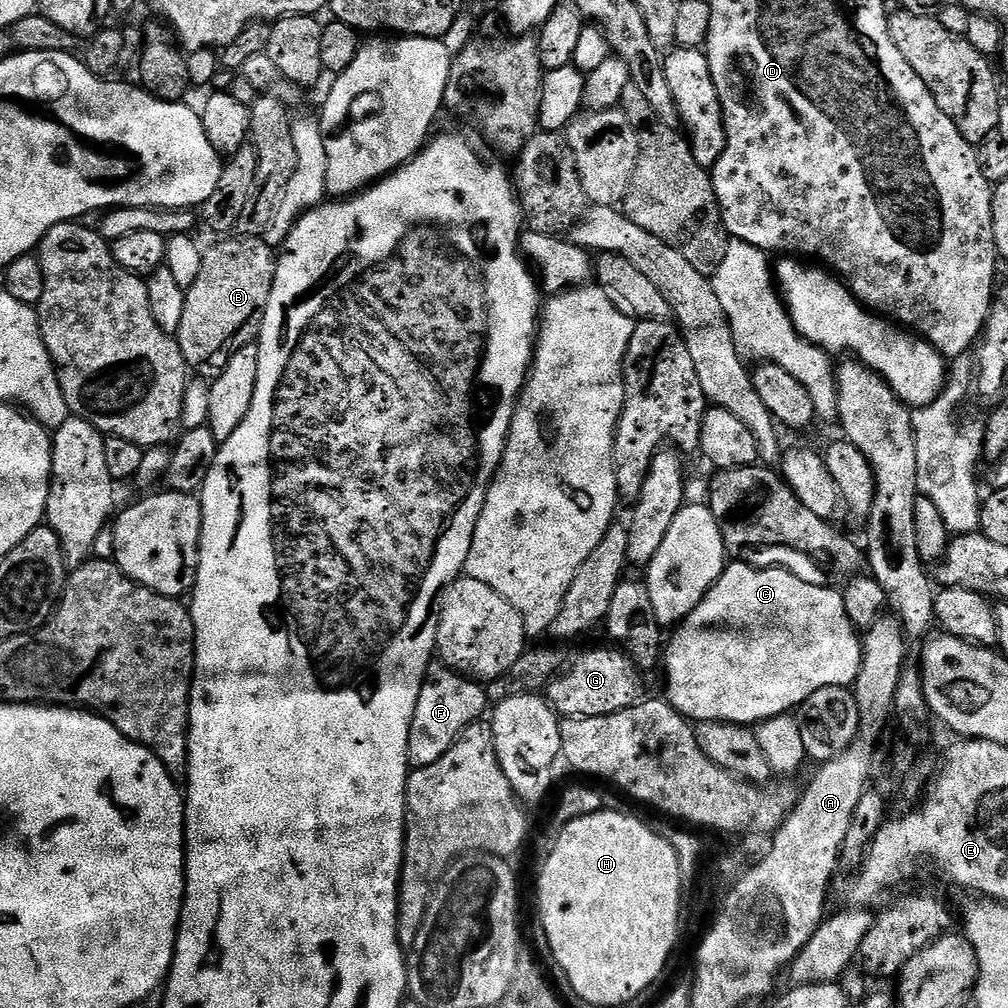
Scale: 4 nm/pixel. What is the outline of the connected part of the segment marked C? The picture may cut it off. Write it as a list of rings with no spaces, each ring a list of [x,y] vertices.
[[[729,563],[721,576],[716,579],[714,586],[698,602],[698,606],[685,618],[681,620],[676,632],[671,633],[666,644],[666,651],[662,656],[662,669],[664,676],[668,679],[668,693],[666,699],[674,706],[689,722],[722,722],[723,724],[743,724],[745,726],[756,726],[761,721],[772,719],[784,713],[791,713],[805,704],[811,696],[818,694],[818,690],[827,688],[848,688],[856,683],[862,658],[864,657],[864,646],[861,633],[850,622],[846,614],[844,597],[839,591],[832,588],[823,588],[820,584],[811,584],[784,568],[751,568],[748,564]]]

